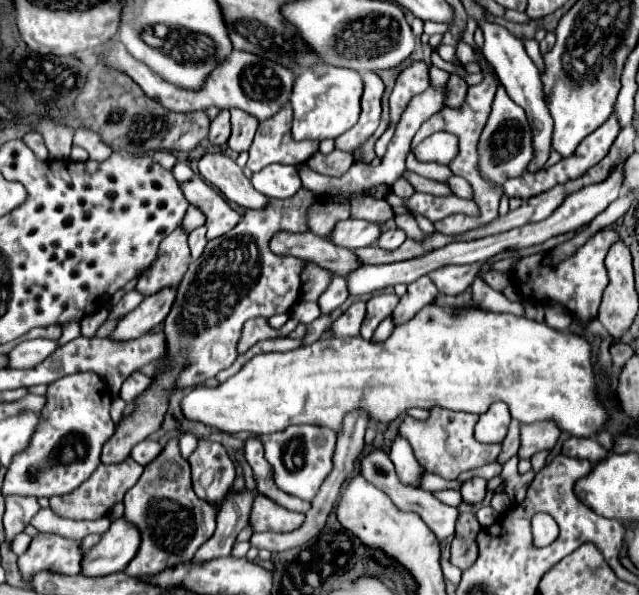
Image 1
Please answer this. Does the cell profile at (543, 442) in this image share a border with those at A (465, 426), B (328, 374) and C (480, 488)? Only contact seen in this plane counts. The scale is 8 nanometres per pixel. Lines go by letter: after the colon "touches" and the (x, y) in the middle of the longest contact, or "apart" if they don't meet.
A: apart
B: touches (544, 421)
C: apart

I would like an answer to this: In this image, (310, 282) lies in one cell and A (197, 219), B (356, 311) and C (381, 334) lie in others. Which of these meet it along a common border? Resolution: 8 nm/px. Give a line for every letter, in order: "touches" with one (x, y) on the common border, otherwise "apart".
A: apart
B: apart
C: apart

